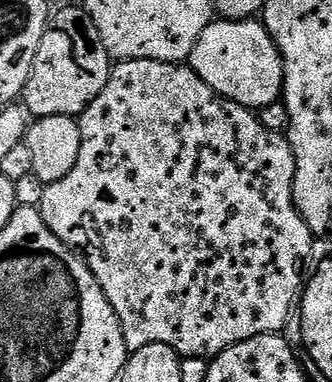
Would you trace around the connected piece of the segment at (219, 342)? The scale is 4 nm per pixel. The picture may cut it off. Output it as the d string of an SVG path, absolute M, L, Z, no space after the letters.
M125 60L116 63L111 70L111 81L97 94L94 102L78 117L81 130L81 154L73 170L57 182L46 185L39 203L39 213L43 221L53 230L66 248L77 256L82 256L89 266L93 278L101 286L109 306L121 322L128 353L141 350L141 346L164 344L181 358L192 356L199 360L202 356L220 356L229 346L237 346L249 338L282 333L287 319L292 319L305 284L303 262L310 261L313 237L305 218L296 210L293 202L293 182L295 181L295 155L284 134L273 134L261 126L258 115L250 108L242 108L224 96L218 96L213 89L195 73L190 66L182 63L166 64L156 60Z

